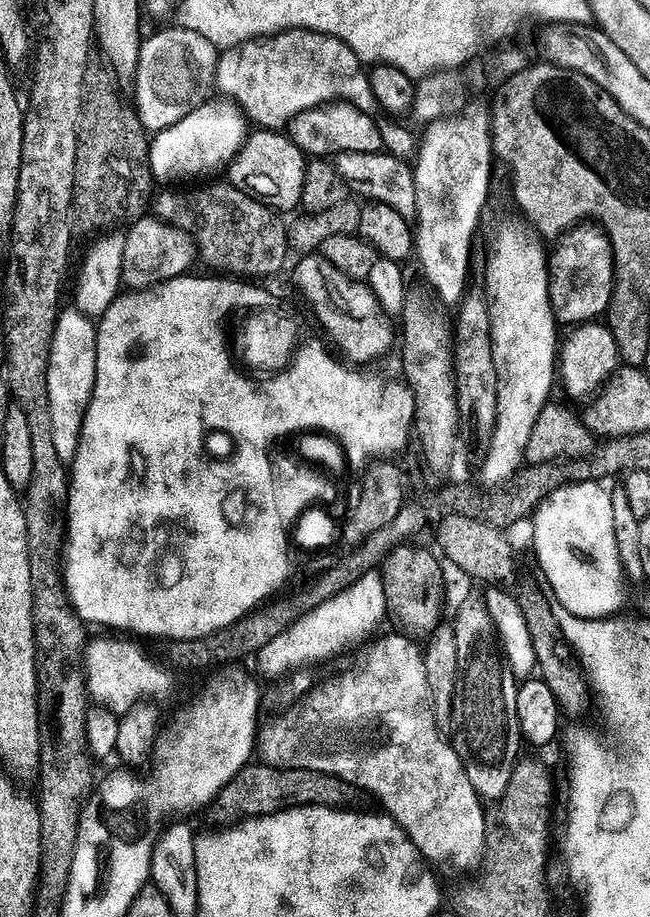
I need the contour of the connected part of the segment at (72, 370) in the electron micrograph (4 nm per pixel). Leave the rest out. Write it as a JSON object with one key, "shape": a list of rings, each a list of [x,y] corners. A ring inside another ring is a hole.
{"shape":[[[72,320],[69,324],[57,323],[56,332],[50,338],[48,353],[48,402],[52,410],[54,435],[58,444],[58,454],[66,461],[76,459],[76,449],[80,443],[80,432],[84,429],[84,419],[92,396],[96,392],[96,371],[98,370],[98,350],[96,338],[98,328],[95,323],[83,324]]]}

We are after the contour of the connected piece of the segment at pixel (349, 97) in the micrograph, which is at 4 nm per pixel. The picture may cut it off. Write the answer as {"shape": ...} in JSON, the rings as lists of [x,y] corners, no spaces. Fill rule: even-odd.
{"shape":[[[294,28],[262,40],[248,40],[219,57],[215,87],[257,129],[284,130],[291,120],[343,102],[367,114],[378,108],[372,81],[356,51],[346,42],[321,32]]]}

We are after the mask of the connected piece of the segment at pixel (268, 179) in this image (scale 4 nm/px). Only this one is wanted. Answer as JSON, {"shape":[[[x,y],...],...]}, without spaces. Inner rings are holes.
{"shape":[[[251,136],[247,137],[244,147],[248,152],[242,148],[226,168],[227,179],[232,187],[242,190],[248,196],[264,192],[261,202],[269,209],[280,214],[295,213],[304,202],[305,154],[296,145],[289,147],[288,144],[276,144],[276,148],[272,148],[272,144],[256,144]],[[284,176],[288,176],[288,180],[284,180]]]}

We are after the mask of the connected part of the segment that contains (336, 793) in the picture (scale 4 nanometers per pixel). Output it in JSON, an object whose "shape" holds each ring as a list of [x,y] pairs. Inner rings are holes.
{"shape":[[[263,762],[253,763],[244,768],[220,793],[210,805],[212,820],[222,826],[233,822],[244,822],[249,818],[272,816],[281,811],[282,806],[311,806],[314,808],[343,809],[348,795],[353,795],[352,785],[342,778],[331,776],[324,771],[304,769],[278,769]]]}

